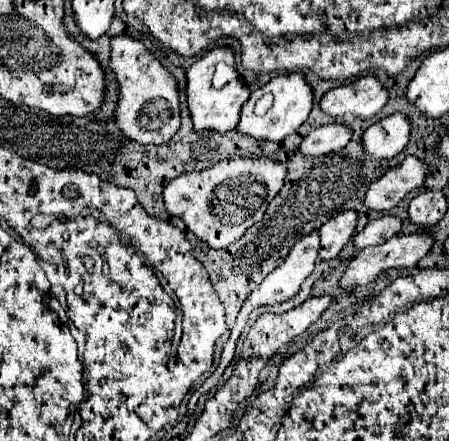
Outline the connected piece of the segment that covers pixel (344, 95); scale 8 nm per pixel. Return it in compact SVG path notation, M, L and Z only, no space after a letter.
M375 74L361 76L345 86L329 90L321 100L321 110L331 116L359 116L371 118L389 100L387 88L377 80Z

